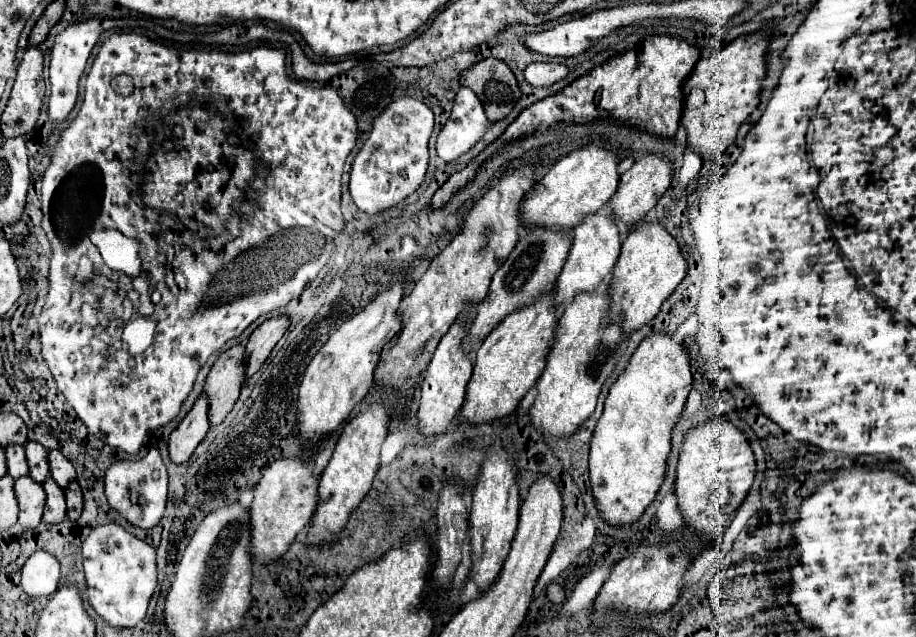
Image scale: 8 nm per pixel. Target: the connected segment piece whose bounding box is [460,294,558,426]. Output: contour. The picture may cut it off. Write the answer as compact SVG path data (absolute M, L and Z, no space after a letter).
M552 294L542 296L532 306L506 316L476 352L474 374L466 388L466 402L460 410L460 420L470 426L490 424L512 414L526 392L536 384L546 364L546 354L554 340L556 306Z

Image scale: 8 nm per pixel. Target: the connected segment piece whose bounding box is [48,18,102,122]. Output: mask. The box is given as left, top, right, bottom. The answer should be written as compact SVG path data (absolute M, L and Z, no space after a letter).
M86 18L86 20L76 20L70 22L58 36L52 48L52 62L50 62L50 84L52 84L52 94L48 100L48 116L52 122L64 122L68 114L72 112L78 96L78 82L80 76L84 74L88 56L98 42L102 34L102 24L98 18Z

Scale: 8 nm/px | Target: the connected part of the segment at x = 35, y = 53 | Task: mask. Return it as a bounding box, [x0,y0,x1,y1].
[2,48,44,138]

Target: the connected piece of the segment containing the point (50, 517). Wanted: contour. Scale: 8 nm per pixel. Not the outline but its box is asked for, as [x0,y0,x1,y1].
[44,478,66,524]

